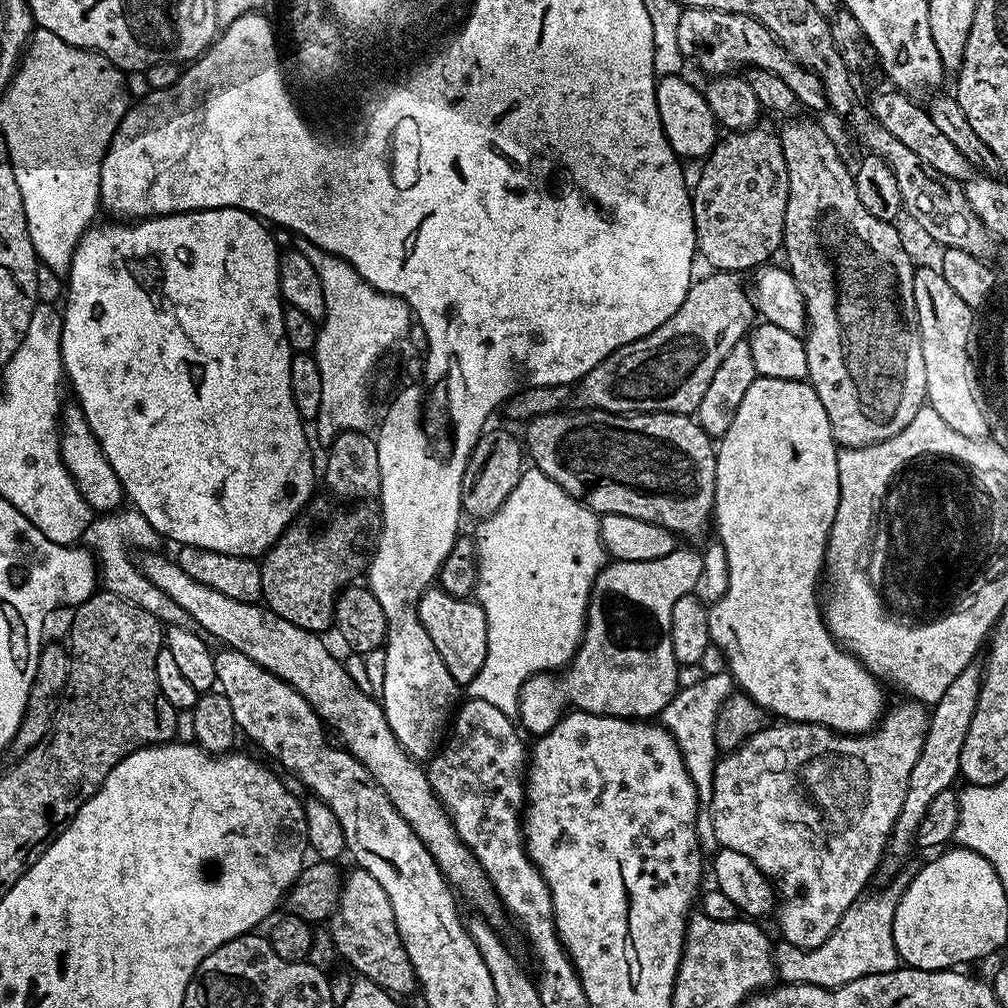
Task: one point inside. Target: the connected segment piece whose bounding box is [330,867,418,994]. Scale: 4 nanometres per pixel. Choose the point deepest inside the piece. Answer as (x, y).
(366, 936)

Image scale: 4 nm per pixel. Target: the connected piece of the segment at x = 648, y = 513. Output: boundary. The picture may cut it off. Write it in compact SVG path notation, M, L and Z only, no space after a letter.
M561 410L552 412L548 416L538 416L527 421L528 428L522 435L523 443L526 445L527 455L531 463L546 478L558 482L562 490L566 490L575 500L592 509L597 514L609 512L610 514L626 514L630 518L642 518L642 522L654 522L657 529L671 532L677 537L700 536L704 531L709 531L714 520L716 507L714 506L714 490L716 489L716 448L713 437L707 436L700 428L699 423L691 415L683 416L673 412L638 412L635 414L621 414L619 412L598 412L595 410L575 410L568 412Z

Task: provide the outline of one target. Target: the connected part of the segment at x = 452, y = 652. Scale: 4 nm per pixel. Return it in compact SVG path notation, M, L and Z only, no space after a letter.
M433 586L421 596L416 609L421 626L430 634L438 654L442 654L442 662L446 662L446 670L450 670L457 684L467 686L486 662L486 614L482 606L475 599L451 596Z

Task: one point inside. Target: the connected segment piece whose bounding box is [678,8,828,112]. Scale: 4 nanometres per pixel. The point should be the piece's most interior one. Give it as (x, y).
(719, 42)

